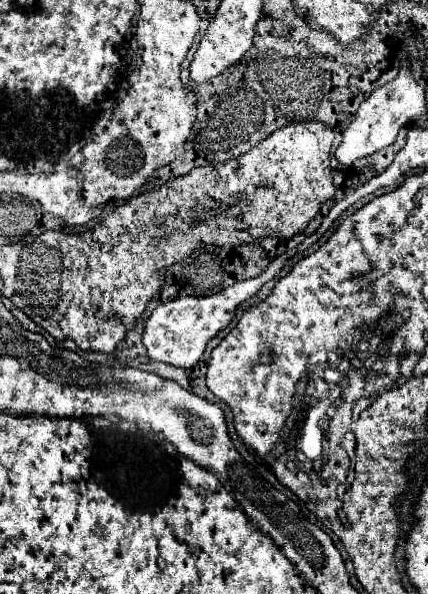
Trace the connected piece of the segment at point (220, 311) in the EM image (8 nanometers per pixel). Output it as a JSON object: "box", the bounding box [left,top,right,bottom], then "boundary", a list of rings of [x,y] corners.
{"box":[143,254,289,368],"boundary":[[[283,254],[279,256],[275,262],[269,264],[269,268],[265,272],[261,272],[257,278],[249,278],[249,280],[241,280],[241,282],[235,282],[231,288],[223,290],[223,292],[217,292],[213,296],[179,296],[175,300],[169,300],[169,302],[163,302],[159,304],[151,316],[147,318],[145,322],[145,330],[143,330],[143,344],[149,352],[149,356],[153,360],[159,360],[159,362],[165,362],[165,364],[173,364],[173,366],[179,366],[179,368],[189,368],[189,366],[195,366],[203,352],[205,352],[205,346],[207,342],[221,330],[229,324],[229,320],[233,318],[235,314],[235,308],[249,300],[251,296],[257,294],[257,290],[273,280],[273,276],[283,268],[285,260],[287,260],[289,254]]]}

